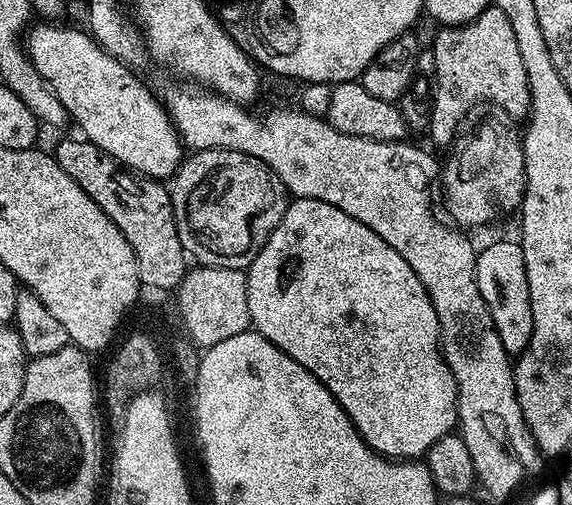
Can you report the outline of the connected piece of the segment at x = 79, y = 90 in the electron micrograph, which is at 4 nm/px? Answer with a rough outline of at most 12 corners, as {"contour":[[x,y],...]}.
{"contour":[[39,22],[28,58],[84,137],[160,182],[171,115],[82,27]]}

